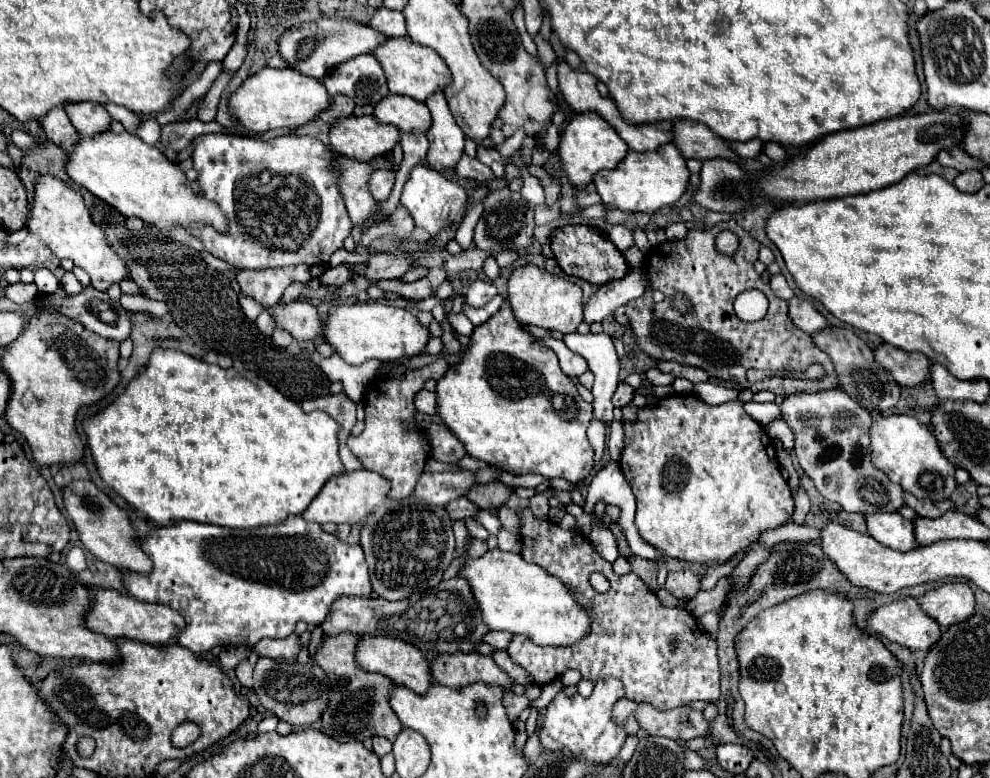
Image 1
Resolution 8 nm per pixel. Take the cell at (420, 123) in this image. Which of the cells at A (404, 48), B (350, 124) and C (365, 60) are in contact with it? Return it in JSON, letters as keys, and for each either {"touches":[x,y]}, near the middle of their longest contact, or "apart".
{"A":{"touches":[408,96]},"B":{"touches":[387,123]},"C":{"touches":[381,98]}}

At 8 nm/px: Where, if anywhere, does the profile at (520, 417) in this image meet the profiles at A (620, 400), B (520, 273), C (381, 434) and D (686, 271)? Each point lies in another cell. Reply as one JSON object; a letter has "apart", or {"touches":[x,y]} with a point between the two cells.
{"A":"apart","B":{"touches":[513,312]},"C":{"touches":[443,374]},"D":"apart"}

